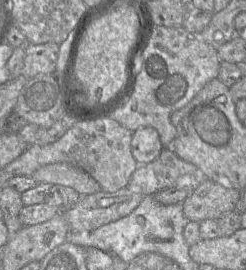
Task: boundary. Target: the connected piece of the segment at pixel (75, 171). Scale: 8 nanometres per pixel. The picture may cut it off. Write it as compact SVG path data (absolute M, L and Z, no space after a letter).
M54 163L36 170L32 177L37 183L47 182L71 187L81 196L101 191L99 183L84 170L68 163Z

